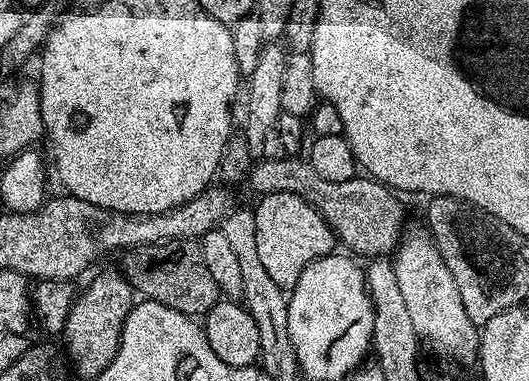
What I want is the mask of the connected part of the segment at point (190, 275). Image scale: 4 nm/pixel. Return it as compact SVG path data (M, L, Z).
M161 241L158 245L141 245L125 250L120 260L120 272L135 294L172 307L186 317L201 318L220 300L216 279L212 279L208 266L204 264L202 246L194 241Z

